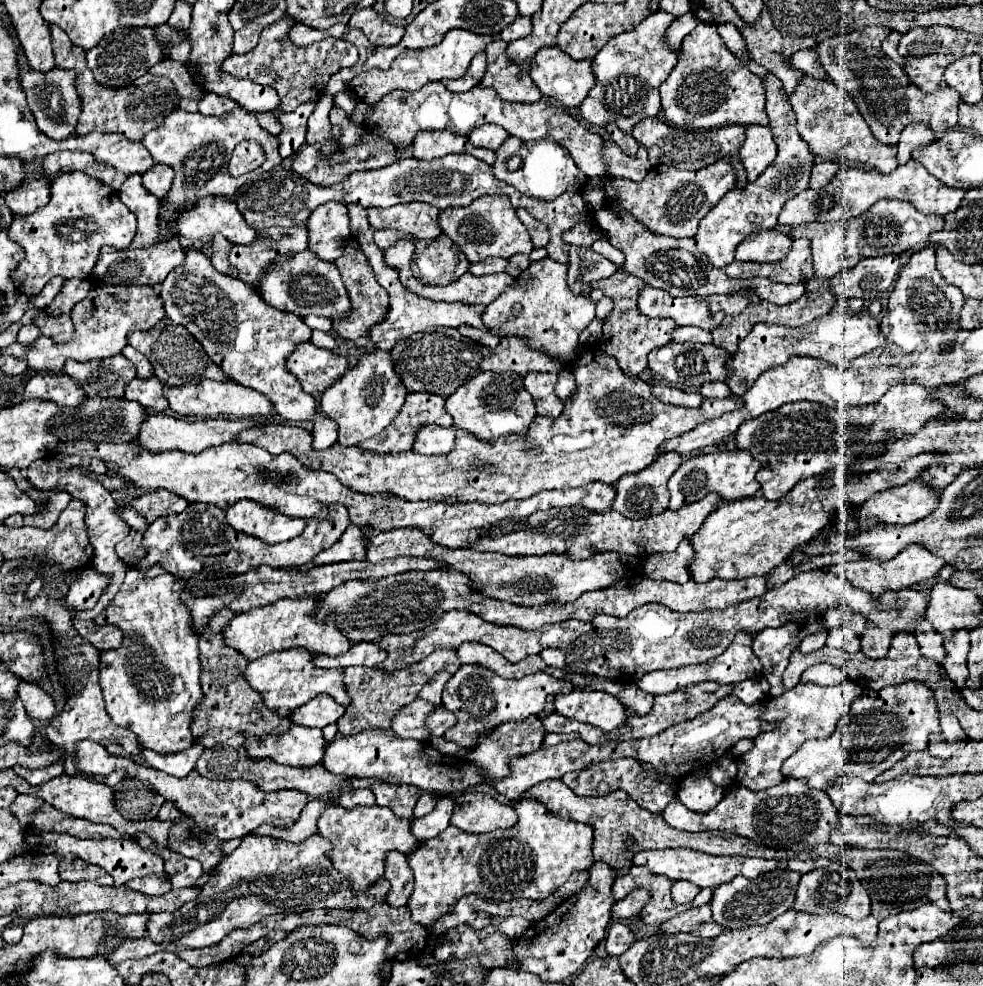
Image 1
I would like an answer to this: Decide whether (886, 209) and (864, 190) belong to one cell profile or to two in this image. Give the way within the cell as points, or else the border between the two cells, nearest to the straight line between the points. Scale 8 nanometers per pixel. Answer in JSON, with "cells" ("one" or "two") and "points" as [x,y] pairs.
{"cells":"two","points":[[794,228],[800,224],[815,221],[851,220],[870,210],[876,202],[885,199],[909,202],[922,214],[944,217]]}

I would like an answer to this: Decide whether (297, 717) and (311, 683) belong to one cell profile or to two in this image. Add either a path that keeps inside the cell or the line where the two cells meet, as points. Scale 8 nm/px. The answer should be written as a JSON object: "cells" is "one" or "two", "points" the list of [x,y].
{"cells":"two","points":[[290,714],[291,711],[299,708],[299,705],[304,705],[318,694],[325,693],[332,696],[338,704],[345,707]]}

